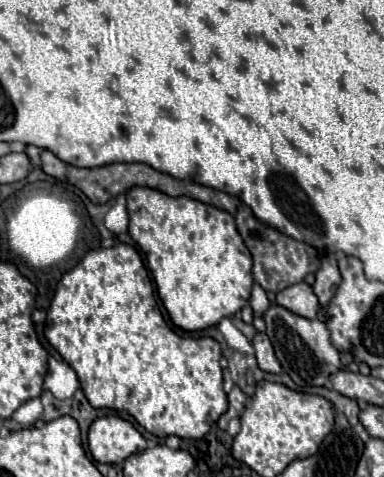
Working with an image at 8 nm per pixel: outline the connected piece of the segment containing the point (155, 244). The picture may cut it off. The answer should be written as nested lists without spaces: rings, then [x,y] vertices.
[[[135,186],[127,192],[127,210],[129,210],[129,234],[139,244],[147,256],[147,264],[153,272],[159,298],[163,300],[171,320],[183,330],[203,330],[215,326],[221,318],[237,314],[251,294],[253,274],[251,274],[251,252],[247,250],[243,238],[237,232],[235,218],[215,206],[203,204],[187,196],[165,196],[153,188]]]

